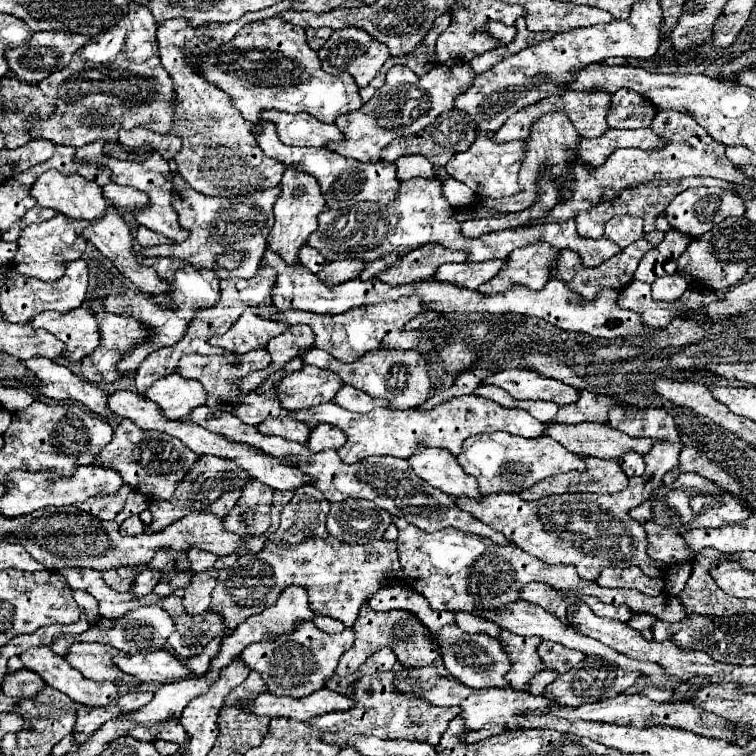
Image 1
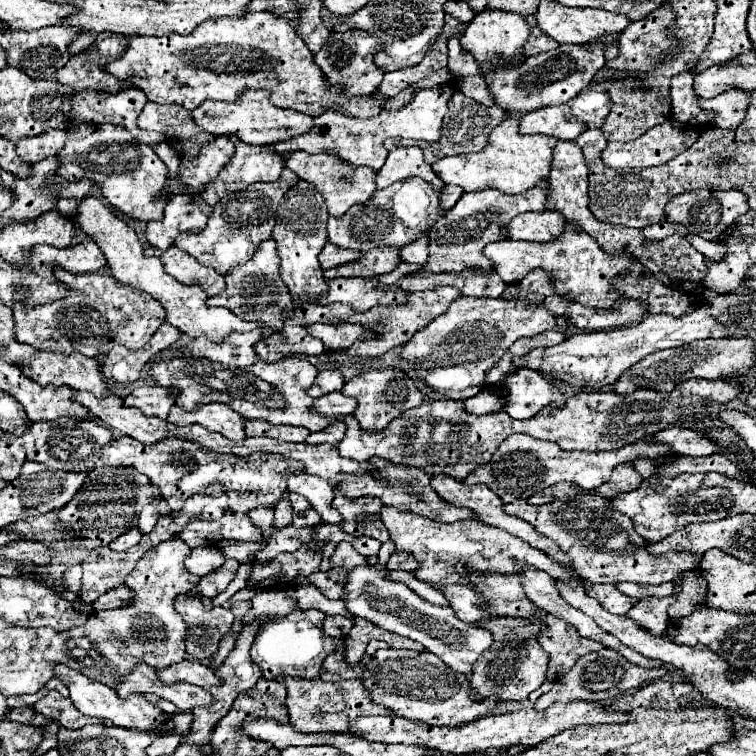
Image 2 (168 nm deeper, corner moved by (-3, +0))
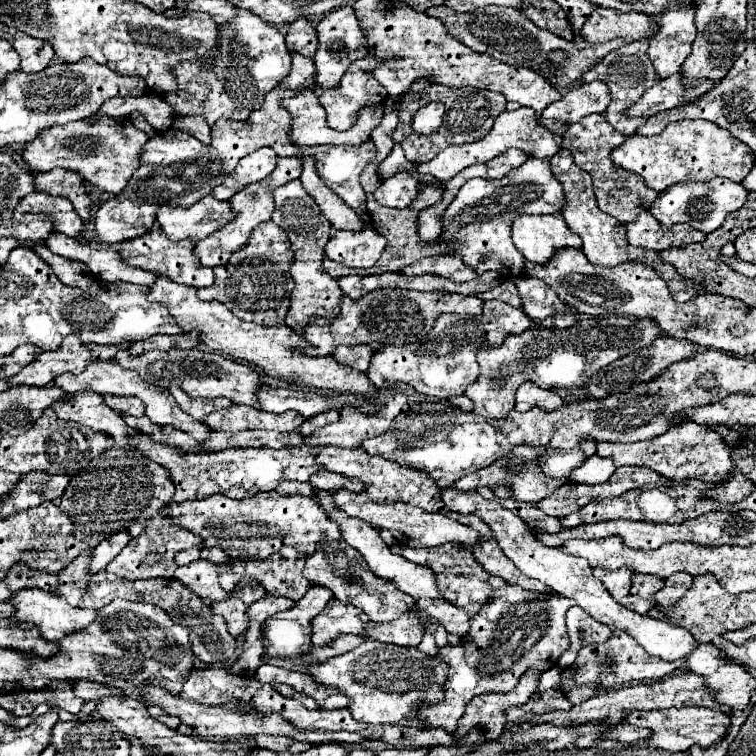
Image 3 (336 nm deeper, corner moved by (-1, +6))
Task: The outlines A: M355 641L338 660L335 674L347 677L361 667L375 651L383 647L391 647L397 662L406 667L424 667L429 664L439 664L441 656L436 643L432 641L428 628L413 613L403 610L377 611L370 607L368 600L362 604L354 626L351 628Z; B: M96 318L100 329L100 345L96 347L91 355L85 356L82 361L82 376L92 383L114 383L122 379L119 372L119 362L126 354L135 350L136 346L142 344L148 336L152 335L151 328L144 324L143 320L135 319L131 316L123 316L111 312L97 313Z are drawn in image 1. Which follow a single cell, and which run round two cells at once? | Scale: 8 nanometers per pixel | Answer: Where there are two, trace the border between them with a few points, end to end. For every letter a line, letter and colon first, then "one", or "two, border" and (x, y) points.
A: one
B: one

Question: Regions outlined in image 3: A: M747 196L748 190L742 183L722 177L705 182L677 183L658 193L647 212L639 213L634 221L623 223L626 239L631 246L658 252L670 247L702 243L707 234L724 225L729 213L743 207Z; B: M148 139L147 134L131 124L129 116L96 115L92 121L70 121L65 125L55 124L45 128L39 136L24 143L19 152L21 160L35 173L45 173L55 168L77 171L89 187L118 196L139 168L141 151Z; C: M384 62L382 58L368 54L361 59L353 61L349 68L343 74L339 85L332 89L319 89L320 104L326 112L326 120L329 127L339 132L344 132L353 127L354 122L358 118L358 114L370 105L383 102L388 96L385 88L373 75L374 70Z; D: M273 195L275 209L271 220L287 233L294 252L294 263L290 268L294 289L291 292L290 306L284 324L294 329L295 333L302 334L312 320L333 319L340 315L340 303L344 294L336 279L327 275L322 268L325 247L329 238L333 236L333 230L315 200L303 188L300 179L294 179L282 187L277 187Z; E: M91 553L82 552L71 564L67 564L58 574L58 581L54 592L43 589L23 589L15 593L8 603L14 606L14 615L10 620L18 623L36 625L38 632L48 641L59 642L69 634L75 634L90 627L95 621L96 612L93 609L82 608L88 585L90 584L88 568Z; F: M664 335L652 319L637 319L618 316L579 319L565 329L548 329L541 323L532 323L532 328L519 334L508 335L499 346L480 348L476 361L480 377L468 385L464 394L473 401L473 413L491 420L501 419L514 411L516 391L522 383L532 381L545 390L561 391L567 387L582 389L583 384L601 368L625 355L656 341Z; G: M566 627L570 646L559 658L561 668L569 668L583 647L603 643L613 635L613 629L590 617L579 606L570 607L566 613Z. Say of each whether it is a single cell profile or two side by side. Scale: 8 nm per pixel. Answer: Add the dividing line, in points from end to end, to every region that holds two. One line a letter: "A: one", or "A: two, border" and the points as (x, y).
A: two, border (648, 209), (664, 225), (670, 226), (676, 223), (686, 223), (695, 229), (707, 233)
B: one
C: one
D: one
E: two, border (53, 593), (62, 596), (71, 605), (79, 606)
F: one
G: one

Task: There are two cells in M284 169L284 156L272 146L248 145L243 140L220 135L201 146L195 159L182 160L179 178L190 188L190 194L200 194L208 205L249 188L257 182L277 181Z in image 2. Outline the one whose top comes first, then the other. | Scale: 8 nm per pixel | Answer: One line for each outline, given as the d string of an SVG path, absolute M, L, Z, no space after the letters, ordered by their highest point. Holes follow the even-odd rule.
M220 135L201 146L195 159L182 160L179 178L190 188L190 194L200 194L206 183L218 178L219 171L234 155L233 137Z
M233 138L233 140L235 151L232 159L226 166L222 167L222 171L219 171L218 178L215 178L215 180L210 183L206 183L202 193L200 193L200 197L202 197L208 205L213 206L222 198L249 188L250 185L257 182L277 181L282 175L284 156L274 151L272 146L248 145L238 138Z

